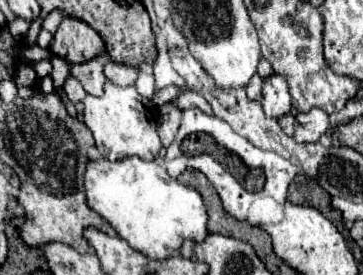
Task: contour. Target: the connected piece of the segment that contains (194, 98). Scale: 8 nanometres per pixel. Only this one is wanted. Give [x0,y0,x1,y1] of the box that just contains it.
[176,92,212,116]

